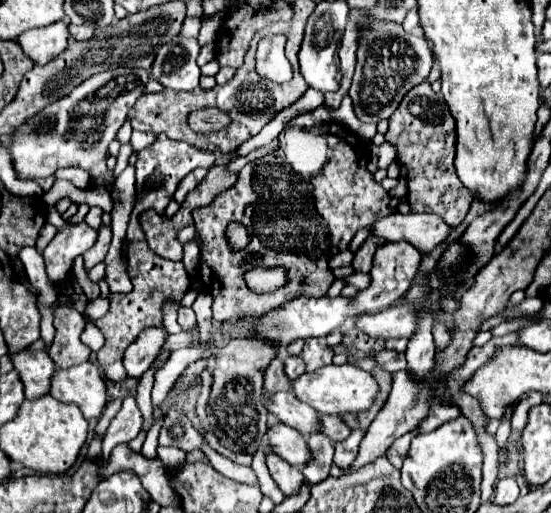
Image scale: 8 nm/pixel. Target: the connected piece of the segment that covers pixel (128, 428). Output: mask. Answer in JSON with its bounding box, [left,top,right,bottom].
[103,394,143,458]

